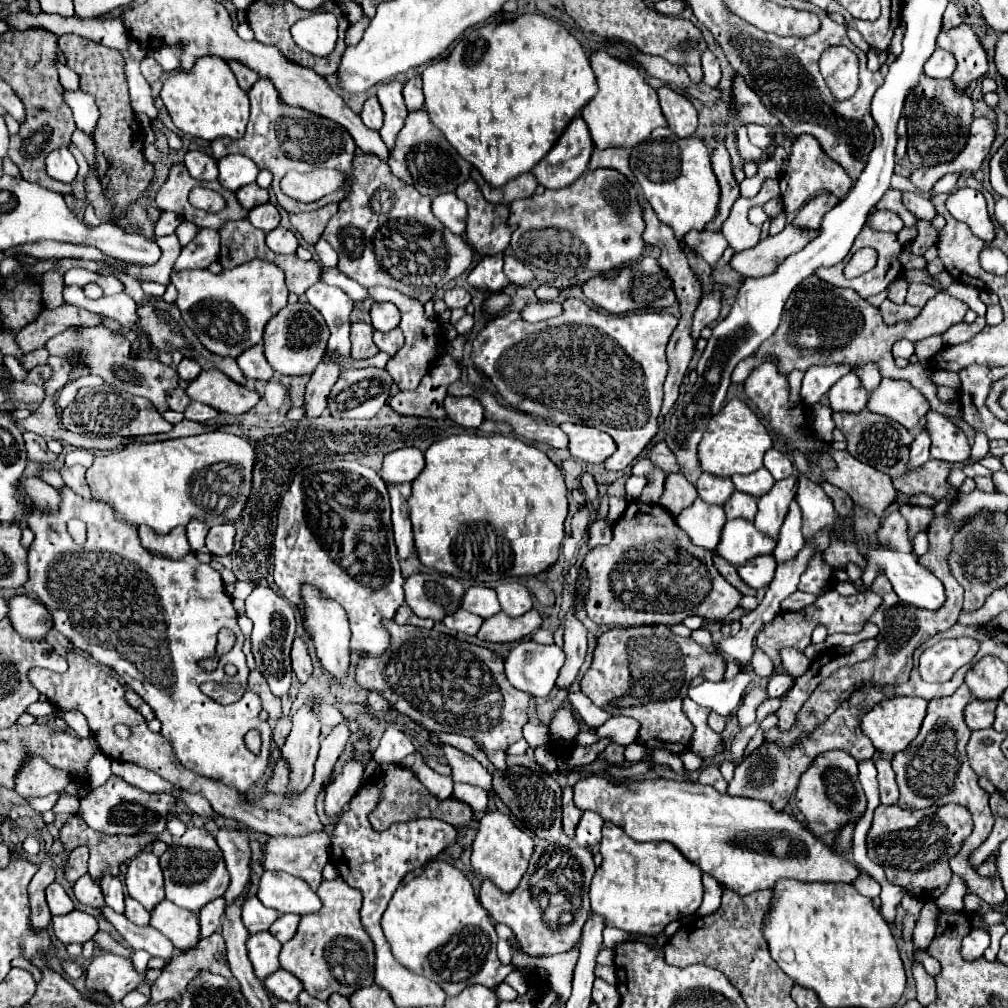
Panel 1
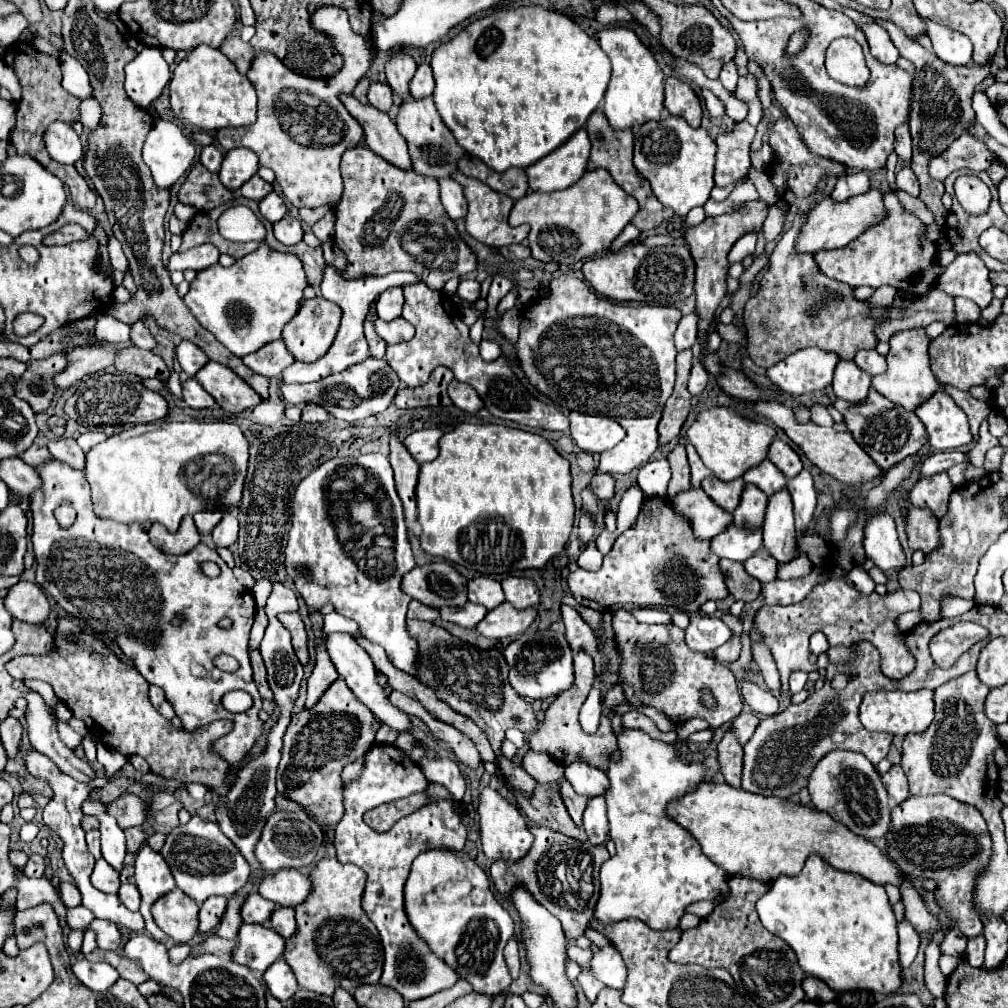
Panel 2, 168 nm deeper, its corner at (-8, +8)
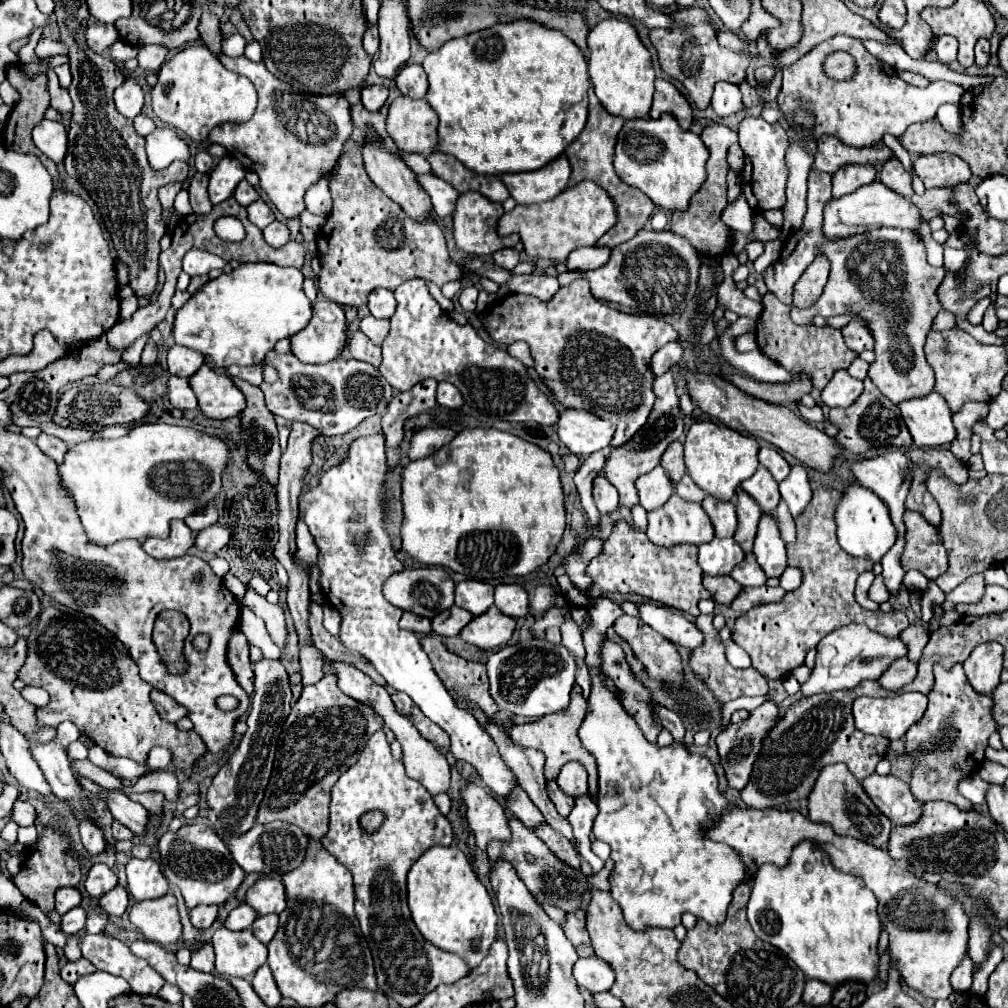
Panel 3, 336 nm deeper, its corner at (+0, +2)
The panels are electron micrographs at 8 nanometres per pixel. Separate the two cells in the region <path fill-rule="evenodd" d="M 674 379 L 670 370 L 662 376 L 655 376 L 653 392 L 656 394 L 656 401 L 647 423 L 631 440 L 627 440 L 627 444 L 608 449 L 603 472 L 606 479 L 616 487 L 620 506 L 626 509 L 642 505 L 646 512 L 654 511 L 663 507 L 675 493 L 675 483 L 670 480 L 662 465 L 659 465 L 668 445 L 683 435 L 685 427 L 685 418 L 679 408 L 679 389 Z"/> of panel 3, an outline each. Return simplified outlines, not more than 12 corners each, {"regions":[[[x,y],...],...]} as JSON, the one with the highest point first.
{"regions":[[[670,370],[655,376],[647,423],[608,449],[603,472],[620,506],[640,504],[636,480],[661,463],[685,418]],[[659,464],[636,480],[646,512],[663,507],[675,483]]]}

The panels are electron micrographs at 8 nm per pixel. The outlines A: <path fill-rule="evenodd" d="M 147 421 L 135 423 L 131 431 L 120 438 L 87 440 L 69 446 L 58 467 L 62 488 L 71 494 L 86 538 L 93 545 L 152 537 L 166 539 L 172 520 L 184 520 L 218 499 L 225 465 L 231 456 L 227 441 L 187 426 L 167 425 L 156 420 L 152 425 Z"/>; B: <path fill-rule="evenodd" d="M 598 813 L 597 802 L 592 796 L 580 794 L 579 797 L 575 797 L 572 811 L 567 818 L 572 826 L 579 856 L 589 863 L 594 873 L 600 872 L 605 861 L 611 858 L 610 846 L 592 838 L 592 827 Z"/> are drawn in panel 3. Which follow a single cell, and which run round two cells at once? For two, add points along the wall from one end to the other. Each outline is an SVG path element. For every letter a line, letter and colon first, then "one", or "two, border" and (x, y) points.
A: one
B: two, border (592, 838), (590, 840), (590, 848), (604, 862)

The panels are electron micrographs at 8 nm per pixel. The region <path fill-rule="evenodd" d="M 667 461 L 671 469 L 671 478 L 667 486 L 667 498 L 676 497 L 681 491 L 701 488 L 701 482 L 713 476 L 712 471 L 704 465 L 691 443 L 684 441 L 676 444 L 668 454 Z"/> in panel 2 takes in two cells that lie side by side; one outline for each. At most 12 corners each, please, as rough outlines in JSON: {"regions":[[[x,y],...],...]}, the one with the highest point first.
{"regions":[[[684,441],[691,470],[692,488],[701,488],[713,473],[704,465],[693,445]],[[684,443],[667,457],[671,478],[667,498],[692,488],[691,470]]]}

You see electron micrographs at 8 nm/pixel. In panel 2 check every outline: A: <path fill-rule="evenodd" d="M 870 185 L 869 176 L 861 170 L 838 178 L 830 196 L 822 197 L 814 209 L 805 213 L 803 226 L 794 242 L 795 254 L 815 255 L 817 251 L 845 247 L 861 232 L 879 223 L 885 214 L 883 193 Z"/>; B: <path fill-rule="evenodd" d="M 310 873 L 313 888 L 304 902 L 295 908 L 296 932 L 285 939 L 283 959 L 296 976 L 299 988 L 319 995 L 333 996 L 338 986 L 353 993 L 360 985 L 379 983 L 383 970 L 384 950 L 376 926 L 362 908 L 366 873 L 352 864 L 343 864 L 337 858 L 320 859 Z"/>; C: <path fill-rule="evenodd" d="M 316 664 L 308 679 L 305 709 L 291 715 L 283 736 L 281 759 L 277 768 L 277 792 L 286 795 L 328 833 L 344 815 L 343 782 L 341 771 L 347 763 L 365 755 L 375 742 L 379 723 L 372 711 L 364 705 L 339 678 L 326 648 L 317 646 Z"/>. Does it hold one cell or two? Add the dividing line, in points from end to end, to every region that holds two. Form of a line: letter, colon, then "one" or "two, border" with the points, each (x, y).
A: two, border (871, 188), (840, 201), (829, 198)
B: one
C: two, border (339, 678), (311, 707), (305, 708)

